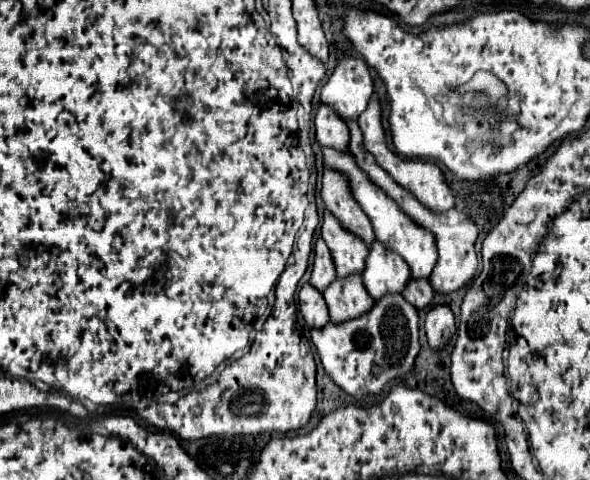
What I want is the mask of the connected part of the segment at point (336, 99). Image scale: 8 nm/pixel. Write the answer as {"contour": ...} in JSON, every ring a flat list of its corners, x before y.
{"contour":[[341,59,321,91,321,101,345,123,357,121,373,95,369,67,361,59]]}

